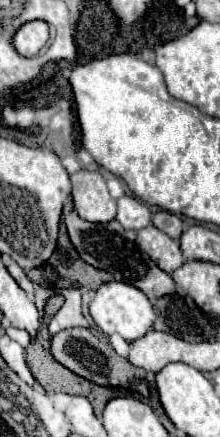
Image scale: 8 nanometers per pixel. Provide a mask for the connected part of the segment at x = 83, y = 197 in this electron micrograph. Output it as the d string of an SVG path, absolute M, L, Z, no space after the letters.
M80 170L72 174L74 210L88 222L110 222L116 218L116 200L110 196L100 172Z

